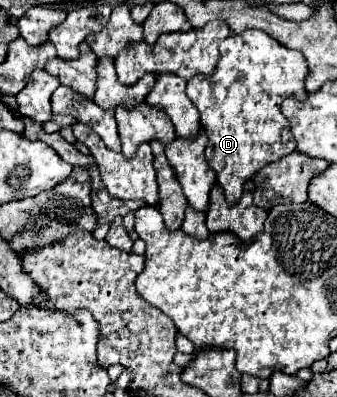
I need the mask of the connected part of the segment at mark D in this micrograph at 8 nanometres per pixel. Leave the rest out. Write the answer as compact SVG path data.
M248 29L242 35L230 35L220 43L220 61L214 75L194 75L186 85L186 95L200 111L200 125L208 135L206 157L210 167L216 171L216 179L224 189L224 195L230 203L236 203L242 195L242 185L264 165L292 153L296 143L282 141L282 129L288 127L286 117L280 113L280 103L284 97L294 97L304 101L304 77L308 73L304 55L294 49L286 49L276 39L266 35L260 29Z

